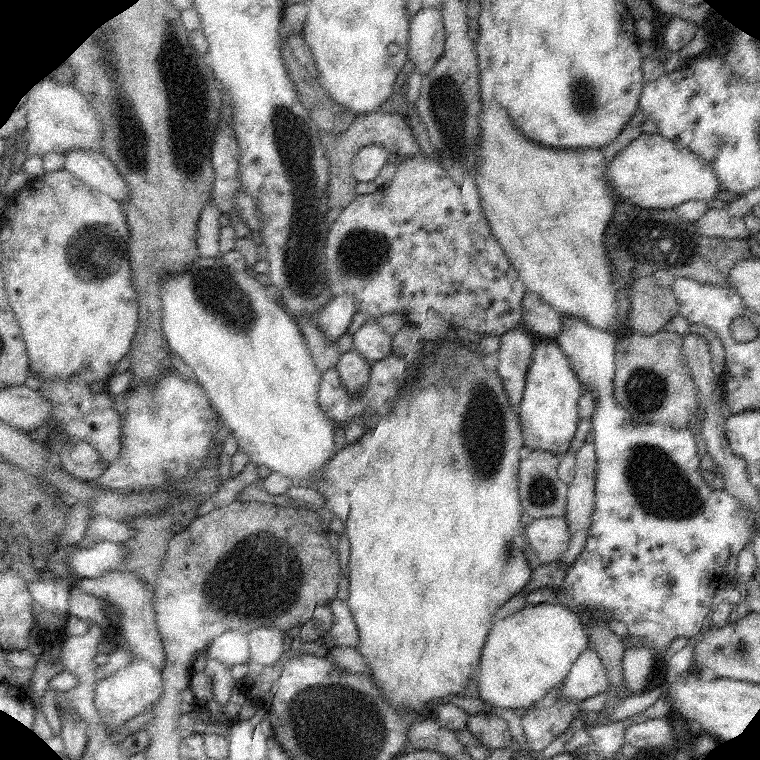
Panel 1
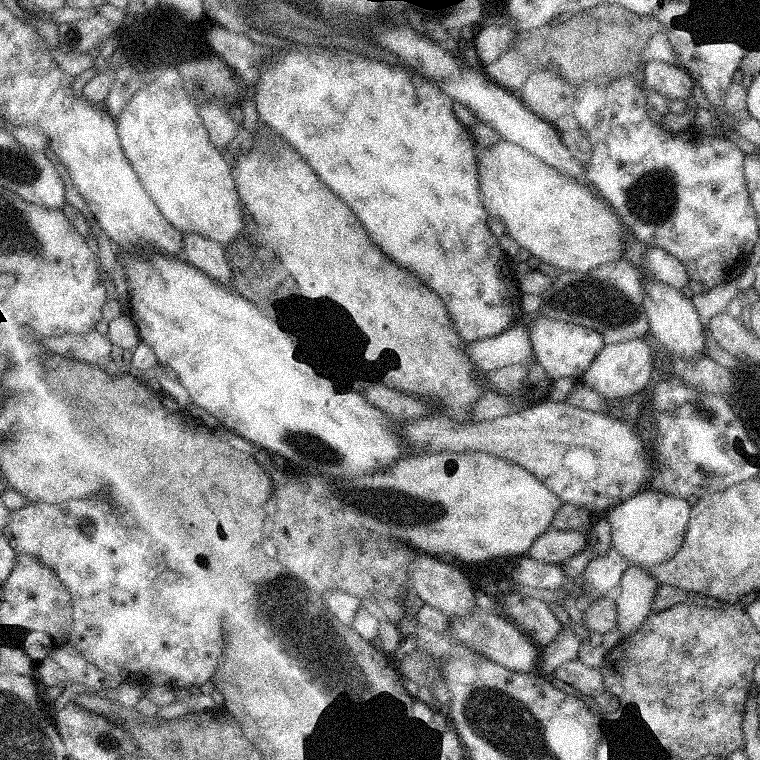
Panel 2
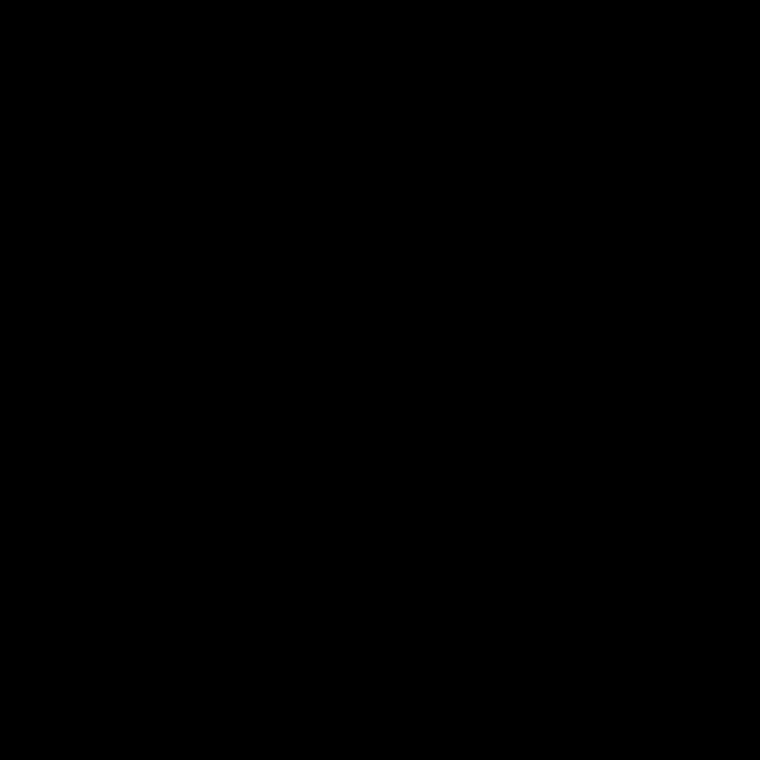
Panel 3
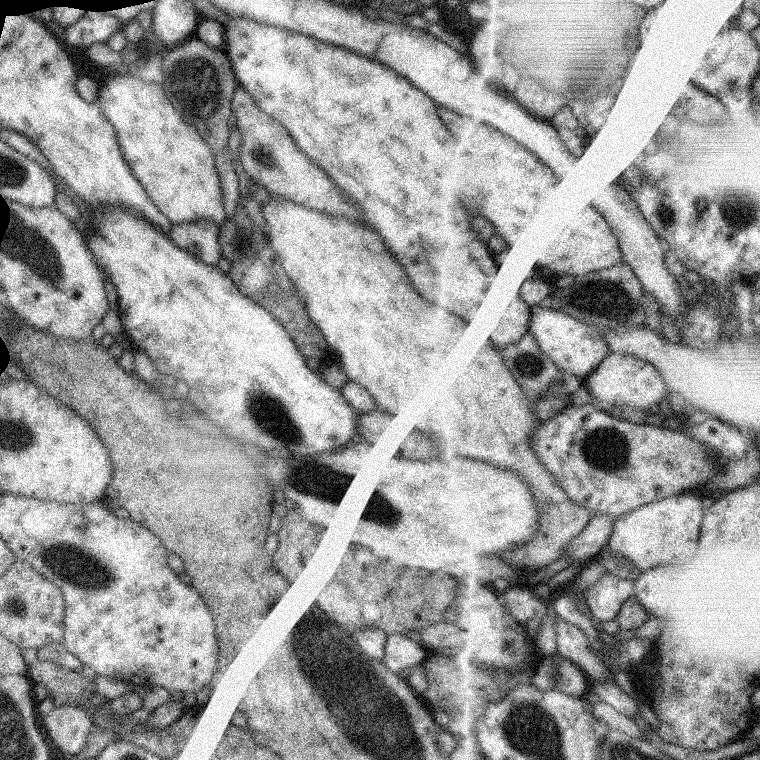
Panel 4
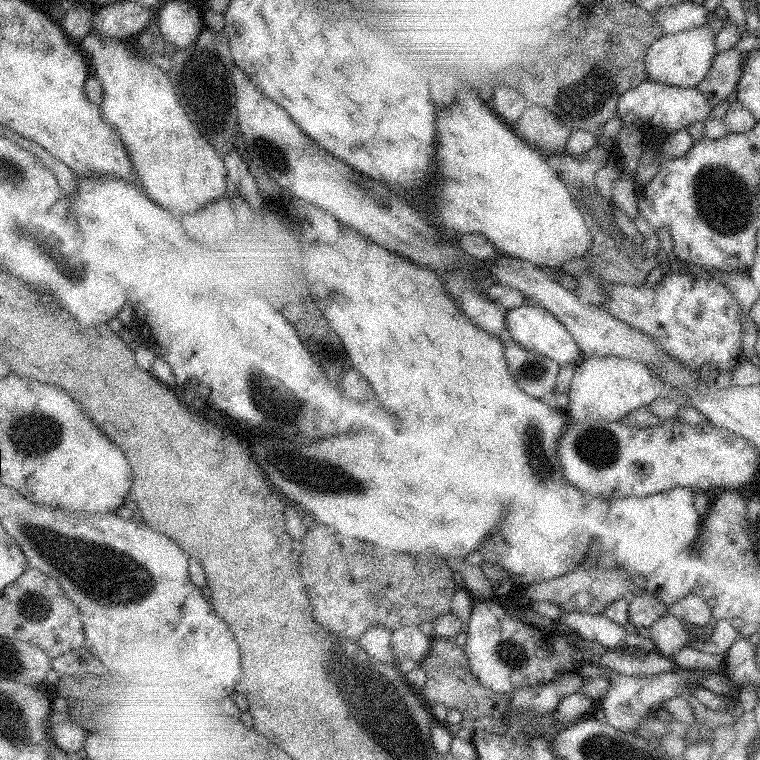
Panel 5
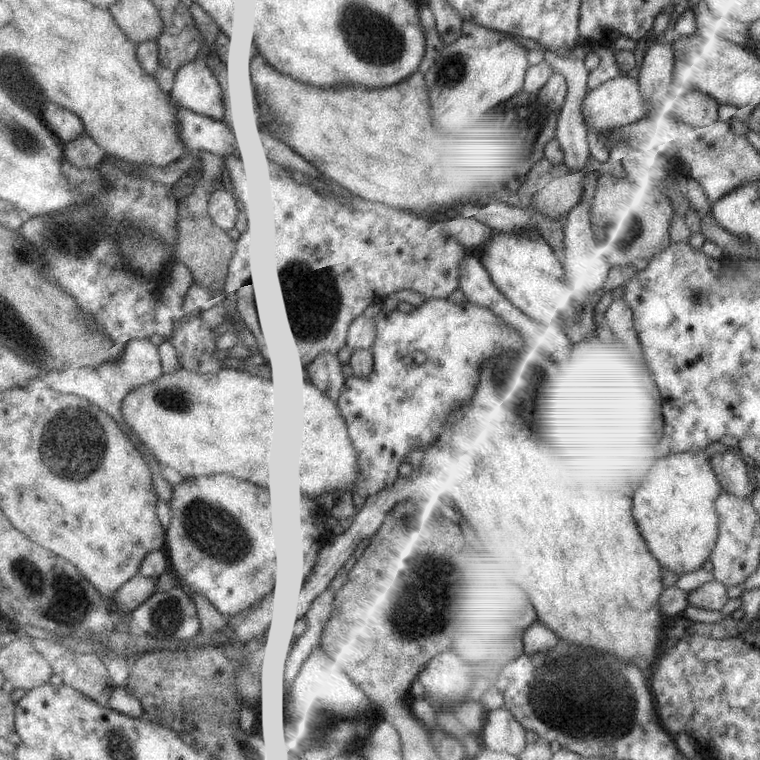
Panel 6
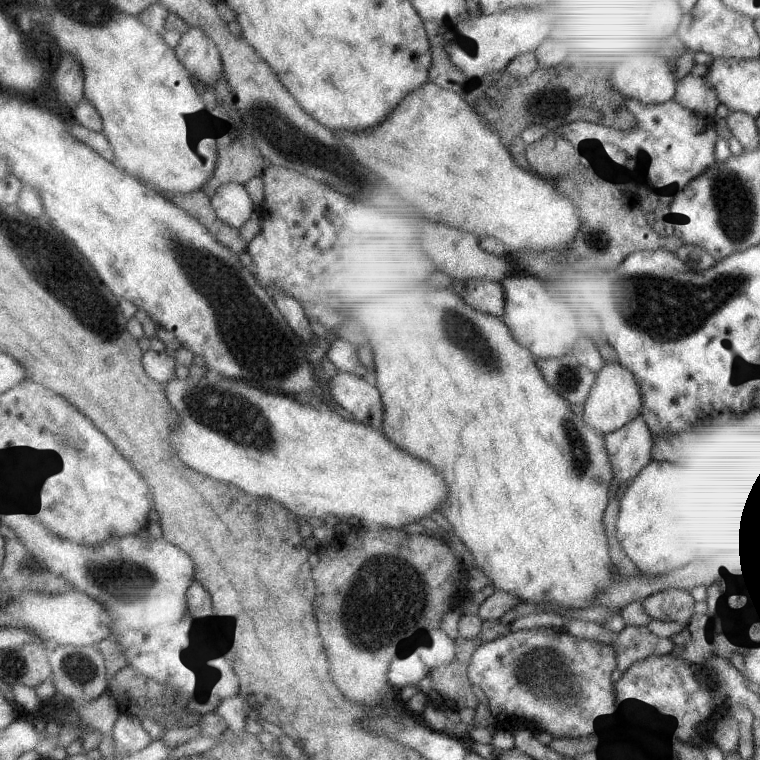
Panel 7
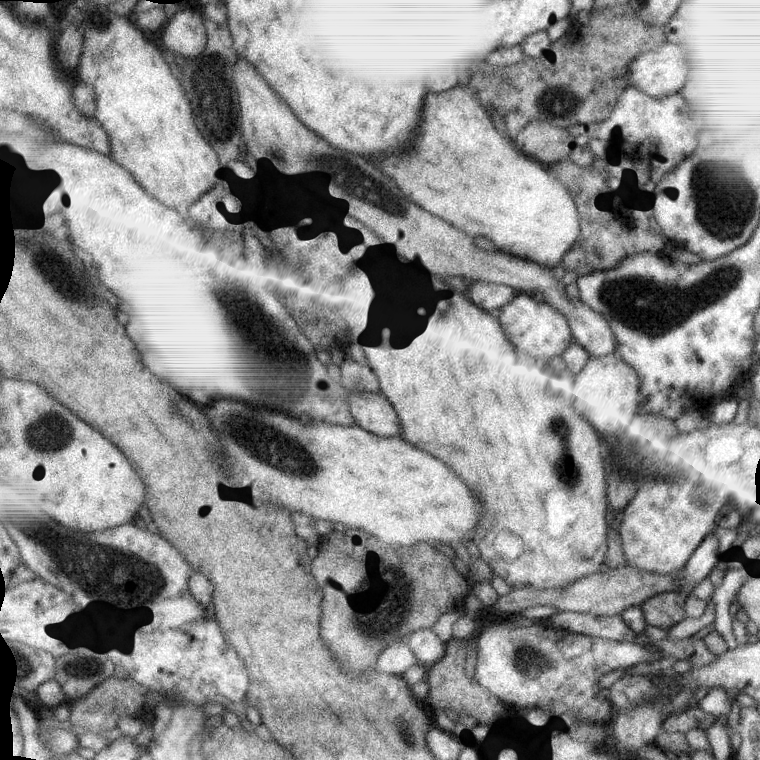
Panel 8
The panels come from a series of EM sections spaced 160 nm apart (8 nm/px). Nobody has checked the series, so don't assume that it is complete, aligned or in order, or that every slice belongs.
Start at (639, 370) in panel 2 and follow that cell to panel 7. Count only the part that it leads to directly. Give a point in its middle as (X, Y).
(615, 400)

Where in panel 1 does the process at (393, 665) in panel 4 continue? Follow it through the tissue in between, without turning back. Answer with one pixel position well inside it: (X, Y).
(266, 647)

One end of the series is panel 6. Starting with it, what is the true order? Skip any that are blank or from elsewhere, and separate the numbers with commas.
6, 1, 7, 8, 5, 4, 2

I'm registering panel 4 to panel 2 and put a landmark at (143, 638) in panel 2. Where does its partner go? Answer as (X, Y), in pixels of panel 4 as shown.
(129, 633)

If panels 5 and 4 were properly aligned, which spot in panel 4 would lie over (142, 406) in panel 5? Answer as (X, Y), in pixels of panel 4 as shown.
(131, 405)

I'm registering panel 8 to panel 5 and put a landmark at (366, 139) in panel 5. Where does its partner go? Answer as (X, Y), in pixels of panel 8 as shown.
(364, 138)

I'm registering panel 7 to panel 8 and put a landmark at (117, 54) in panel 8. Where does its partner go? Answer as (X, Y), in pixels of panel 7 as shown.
(123, 57)

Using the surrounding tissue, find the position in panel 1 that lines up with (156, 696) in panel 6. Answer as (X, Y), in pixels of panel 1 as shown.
(12, 507)

